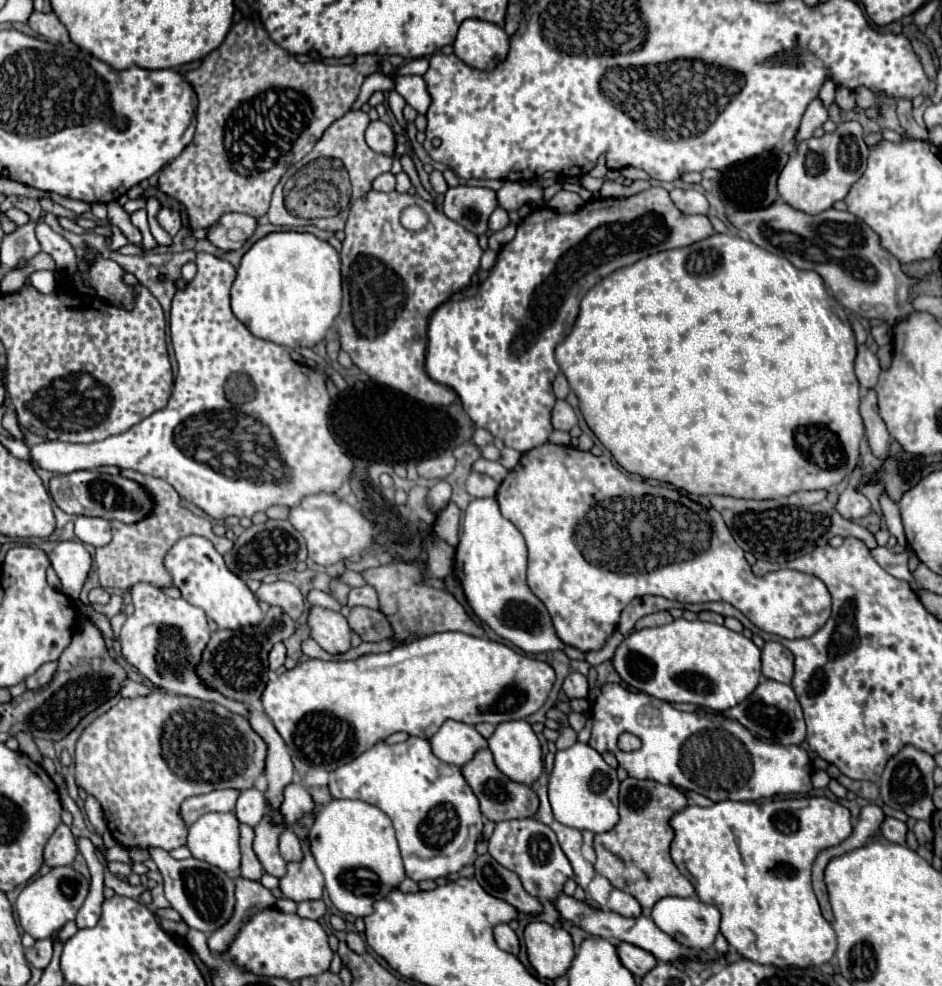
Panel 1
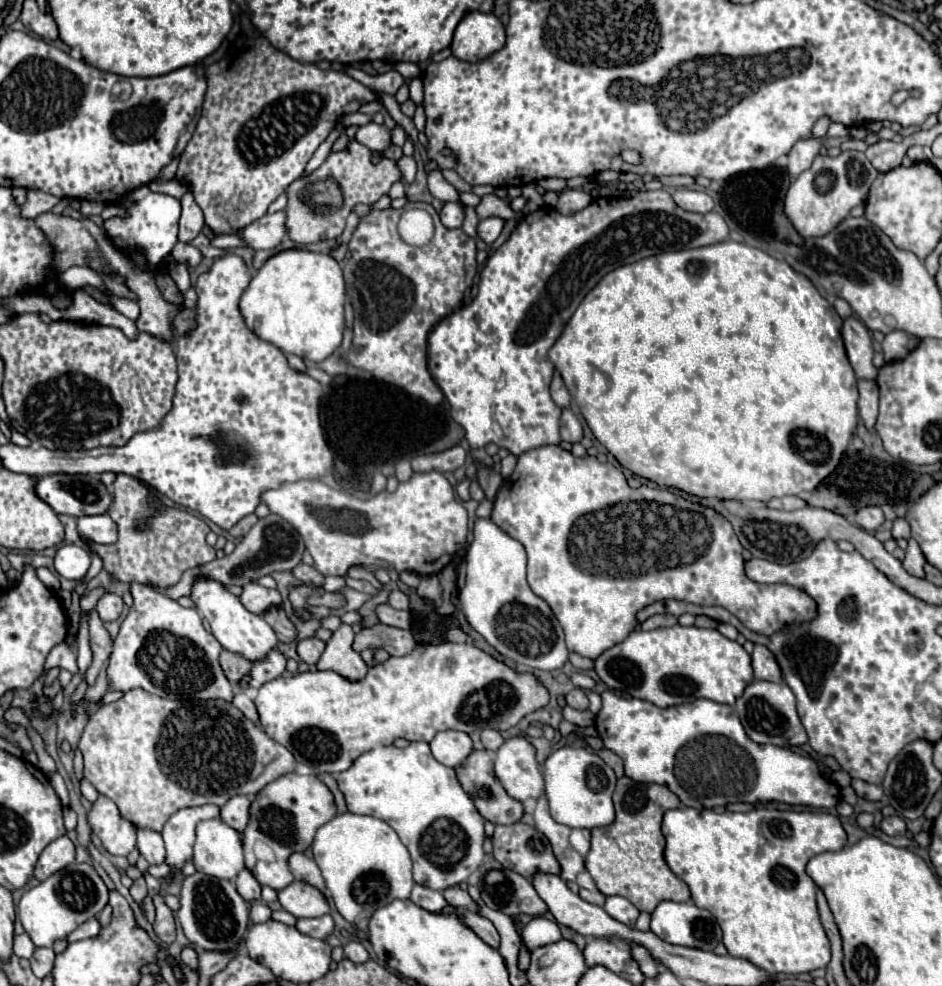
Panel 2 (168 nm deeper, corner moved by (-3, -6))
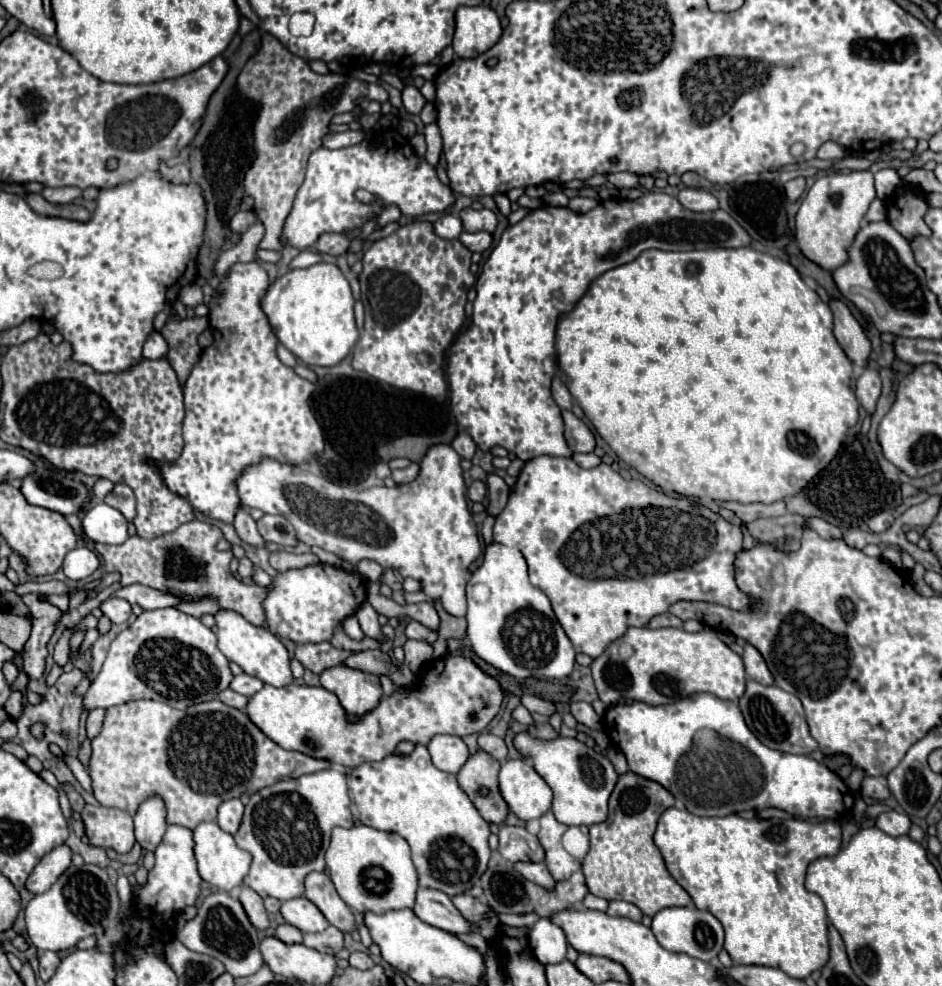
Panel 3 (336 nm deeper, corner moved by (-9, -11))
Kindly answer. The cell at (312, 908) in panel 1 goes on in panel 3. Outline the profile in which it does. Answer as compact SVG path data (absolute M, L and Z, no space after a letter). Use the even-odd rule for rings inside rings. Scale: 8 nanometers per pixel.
M328 926L324 932L304 934L304 944L326 954L338 954L344 946L344 936L340 930L336 930L336 926Z

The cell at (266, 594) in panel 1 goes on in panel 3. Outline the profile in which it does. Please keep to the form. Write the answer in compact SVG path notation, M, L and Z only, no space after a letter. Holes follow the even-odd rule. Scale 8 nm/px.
M192 520L182 524L178 530L154 538L154 540L144 540L138 536L128 538L120 546L106 546L106 544L94 544L96 552L102 556L102 566L106 572L120 572L120 584L146 584L158 590L168 590L172 594L180 594L190 600L200 600L206 596L216 596L220 600L220 608L230 608L242 614L248 622L254 626L264 626L266 624L266 614L264 614L264 600L268 592L272 592L273 585L267 587L256 584L244 584L236 580L234 576L226 574L228 564L232 560L230 552L216 552L216 542L222 538L220 528L214 524L202 522L202 520Z

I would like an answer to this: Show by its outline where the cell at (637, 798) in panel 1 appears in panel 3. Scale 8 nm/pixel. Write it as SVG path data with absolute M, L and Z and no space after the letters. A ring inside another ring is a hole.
M634 772L620 776L610 796L610 816L602 824L590 828L590 852L582 860L586 886L594 896L604 900L626 900L654 916L668 906L690 906L690 894L670 876L664 858L654 844L658 818L674 806L674 796L658 782L646 780Z

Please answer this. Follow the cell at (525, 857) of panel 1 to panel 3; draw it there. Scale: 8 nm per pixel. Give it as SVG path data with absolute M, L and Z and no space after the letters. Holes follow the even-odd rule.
M500 826L498 832L500 846L498 852L508 862L542 862L544 860L544 848L540 846L540 840L530 834L526 828L520 826Z

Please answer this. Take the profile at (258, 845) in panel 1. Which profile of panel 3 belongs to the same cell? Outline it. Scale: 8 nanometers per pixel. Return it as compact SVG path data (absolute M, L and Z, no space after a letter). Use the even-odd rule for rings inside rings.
M328 768L300 778L280 780L250 796L244 820L236 832L236 844L252 854L252 866L244 884L262 898L274 896L280 902L304 894L304 876L326 868L324 852L330 842L332 826L352 826L350 796L346 774Z

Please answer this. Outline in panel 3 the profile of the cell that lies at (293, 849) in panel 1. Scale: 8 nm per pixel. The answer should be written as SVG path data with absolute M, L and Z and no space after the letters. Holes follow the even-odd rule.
M310 872L306 876L306 898L312 900L320 912L326 916L326 920L340 928L342 932L350 932L354 940L360 940L358 930L354 928L354 914L344 906L342 898L336 894L336 888L332 886L332 880L326 872Z

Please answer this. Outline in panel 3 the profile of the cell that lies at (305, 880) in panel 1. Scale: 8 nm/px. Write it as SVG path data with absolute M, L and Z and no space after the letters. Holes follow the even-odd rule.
M304 896L282 902L280 912L288 924L296 926L302 932L322 932L328 928L324 914L320 914L320 910L316 910L316 904Z

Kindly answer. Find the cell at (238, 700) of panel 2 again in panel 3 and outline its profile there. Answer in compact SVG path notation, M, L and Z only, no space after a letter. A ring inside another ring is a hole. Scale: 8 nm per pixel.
M224 690L224 694L220 694L220 700L232 708L238 708L238 710L246 710L246 706L248 706L248 698L234 690Z

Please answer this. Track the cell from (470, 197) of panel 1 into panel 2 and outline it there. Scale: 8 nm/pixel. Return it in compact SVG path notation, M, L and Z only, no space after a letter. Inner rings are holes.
M446 203L440 211L440 221L444 227L448 229L456 229L456 227L462 227L462 221L464 221L464 211L462 211L462 205L460 203Z

